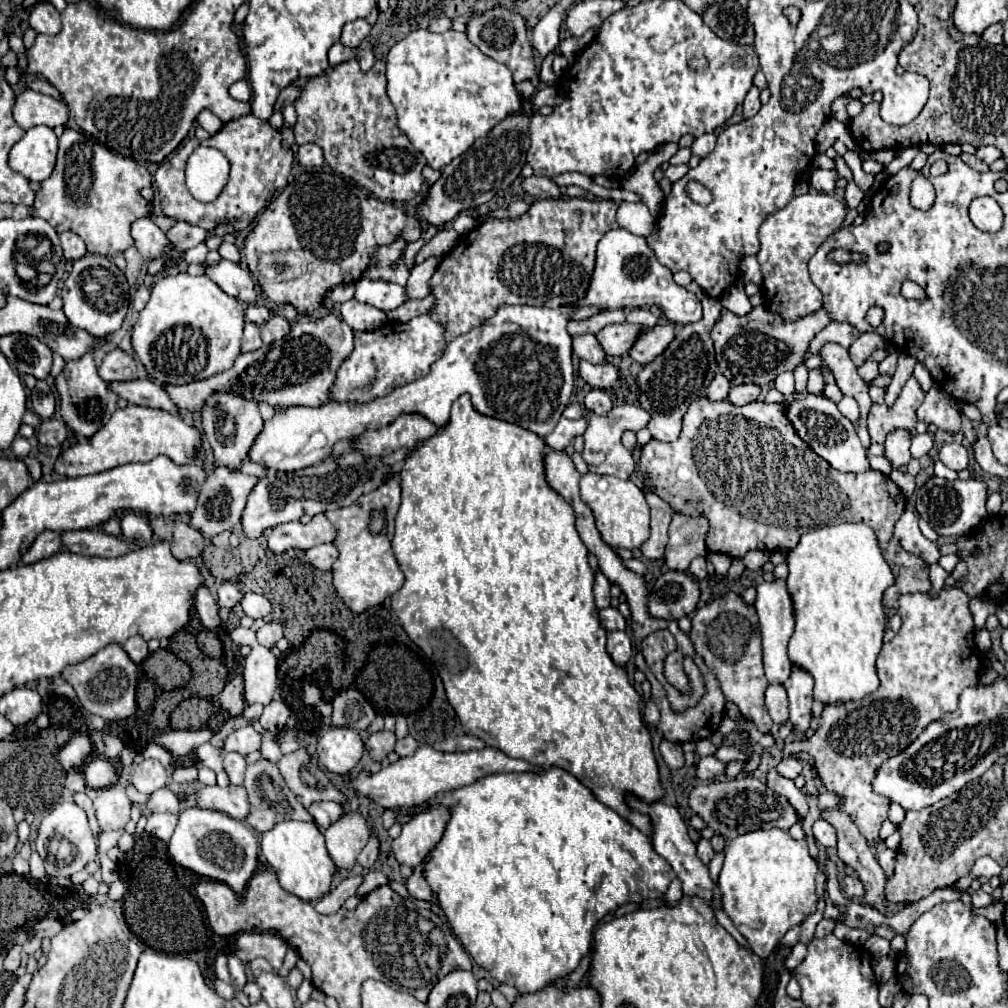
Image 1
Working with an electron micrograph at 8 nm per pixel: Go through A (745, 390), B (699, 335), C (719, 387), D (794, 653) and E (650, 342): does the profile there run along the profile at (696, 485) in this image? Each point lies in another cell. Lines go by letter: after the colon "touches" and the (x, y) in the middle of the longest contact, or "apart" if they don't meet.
A: touches (741, 405)
B: touches (681, 424)
C: touches (713, 400)
D: touches (877, 545)
E: apart

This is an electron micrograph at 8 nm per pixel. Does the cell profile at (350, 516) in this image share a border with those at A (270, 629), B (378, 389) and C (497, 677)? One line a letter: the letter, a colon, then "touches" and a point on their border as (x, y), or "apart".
A: apart
B: apart
C: touches (393, 536)

